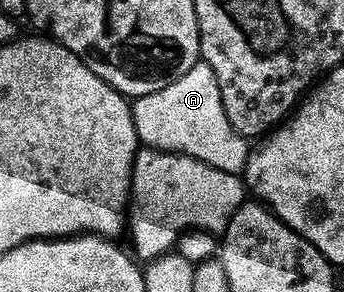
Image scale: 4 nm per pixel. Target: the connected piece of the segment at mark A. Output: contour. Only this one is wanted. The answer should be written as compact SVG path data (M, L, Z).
M198 62L186 74L166 86L131 101L136 139L150 148L163 148L165 152L181 152L193 156L215 168L243 169L248 161L249 141L226 118L218 78L209 64Z

